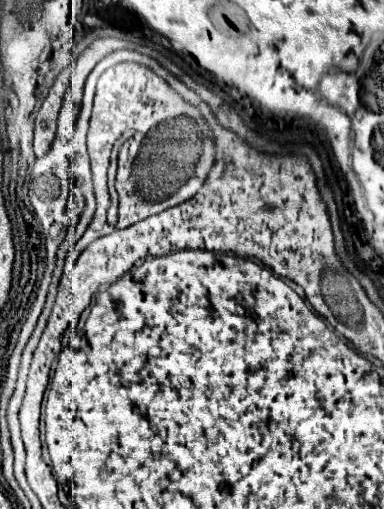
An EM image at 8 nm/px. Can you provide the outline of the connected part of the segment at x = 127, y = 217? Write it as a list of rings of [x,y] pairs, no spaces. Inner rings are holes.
[[[118,63],[104,71],[98,79],[88,131],[88,153],[98,209],[86,207],[78,223],[68,233],[64,241],[72,247],[66,257],[68,267],[94,239],[192,199],[214,167],[216,143],[202,113],[181,99],[164,79],[156,77],[152,69],[140,63]],[[160,125],[172,125],[172,135],[156,133]],[[144,145],[152,145],[152,149],[144,149]]]

